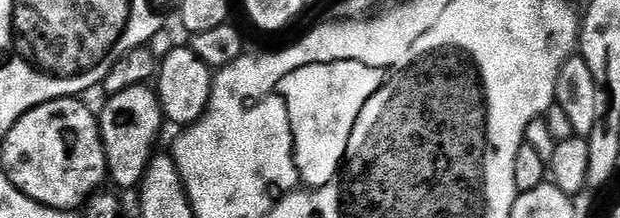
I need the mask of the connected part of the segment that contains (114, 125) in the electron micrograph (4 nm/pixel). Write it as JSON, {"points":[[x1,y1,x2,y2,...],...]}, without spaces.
{"points":[[146,86,123,87,121,91,113,92,109,96,110,100,102,107,102,115,100,111,97,116,98,130,102,132,107,176,112,183,114,181,124,189,141,184,152,158,154,142,164,124,162,104,158,101,155,88]]}

